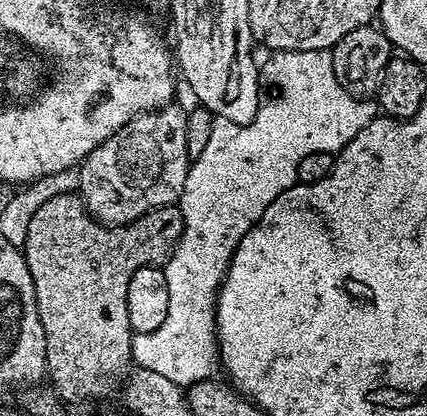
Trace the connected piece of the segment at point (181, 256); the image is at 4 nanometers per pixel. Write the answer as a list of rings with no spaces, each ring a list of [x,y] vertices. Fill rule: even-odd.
[[[279,50],[271,53],[269,57],[270,59],[266,63],[263,61],[260,66],[260,86],[264,93],[258,99],[258,111],[254,119],[250,121],[249,126],[232,124],[232,120],[224,120],[220,116],[215,117],[212,124],[212,137],[208,139],[204,152],[200,152],[200,156],[191,161],[190,171],[184,180],[184,192],[178,197],[176,203],[178,209],[182,211],[184,228],[178,246],[164,267],[168,280],[168,316],[164,318],[164,324],[160,324],[160,328],[156,328],[156,332],[134,334],[130,339],[130,356],[135,367],[148,372],[156,372],[160,376],[165,376],[167,380],[172,380],[172,384],[183,388],[190,387],[193,382],[202,382],[215,373],[213,371],[214,366],[216,370],[216,363],[220,358],[216,333],[216,299],[218,289],[222,286],[222,281],[230,268],[230,261],[240,244],[240,240],[244,240],[244,236],[256,224],[256,220],[260,220],[260,216],[264,216],[264,208],[268,208],[268,204],[272,204],[272,200],[276,200],[276,196],[280,196],[298,182],[300,160],[304,160],[304,156],[308,156],[312,152],[328,152],[337,155],[338,151],[346,147],[348,140],[352,140],[352,136],[356,136],[356,132],[360,132],[360,128],[364,128],[380,114],[377,101],[354,97],[341,86],[339,80],[336,80],[336,72],[333,70],[333,56],[330,50]]]

